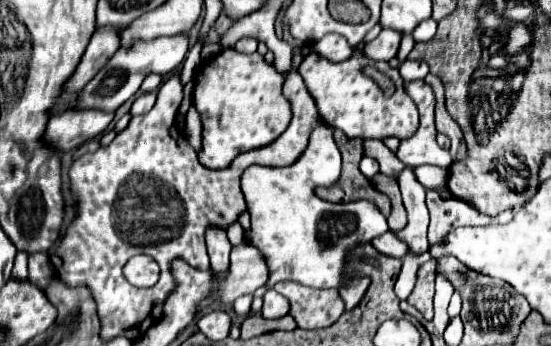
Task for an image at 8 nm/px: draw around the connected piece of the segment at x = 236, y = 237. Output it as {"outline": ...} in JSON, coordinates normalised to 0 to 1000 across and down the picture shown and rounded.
{"outline":[[[432,639],[419,647],[410,671],[423,714],[446,699],[443,688],[443,665]]]}

